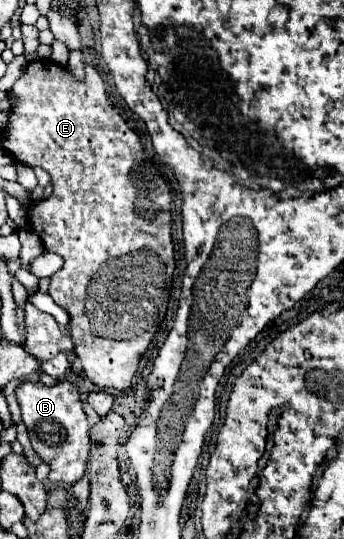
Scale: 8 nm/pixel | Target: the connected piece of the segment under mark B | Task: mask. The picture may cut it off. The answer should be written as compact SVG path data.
M41 381L23 383L17 387L17 401L21 405L23 423L27 425L35 453L51 465L49 481L73 485L85 473L85 463L91 447L89 423L77 387L69 381L59 381L53 387L47 387Z

